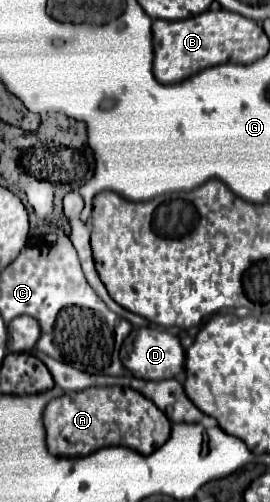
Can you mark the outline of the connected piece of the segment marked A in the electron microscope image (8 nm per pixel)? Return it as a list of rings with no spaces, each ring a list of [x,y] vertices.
[[[122,386],[88,388],[54,398],[44,410],[44,426],[48,450],[60,458],[88,456],[106,446],[126,446],[148,456],[168,440],[172,428],[168,418],[156,408],[156,404],[152,404],[152,400]]]

